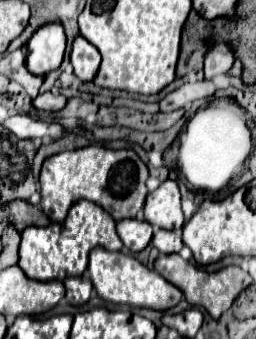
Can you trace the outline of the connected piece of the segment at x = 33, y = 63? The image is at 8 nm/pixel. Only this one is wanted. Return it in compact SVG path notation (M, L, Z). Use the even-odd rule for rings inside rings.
M48 23L40 27L26 43L26 65L30 73L44 77L60 67L66 49L66 35L60 23Z

